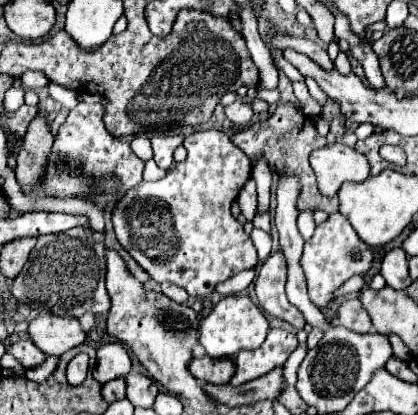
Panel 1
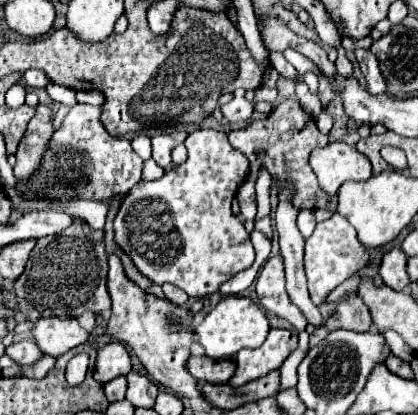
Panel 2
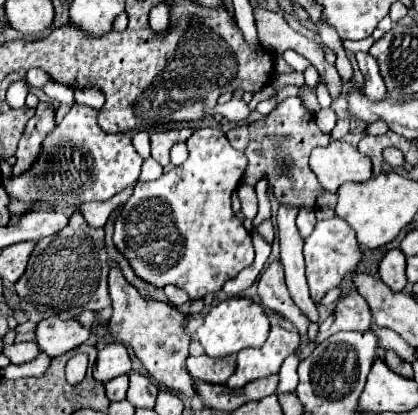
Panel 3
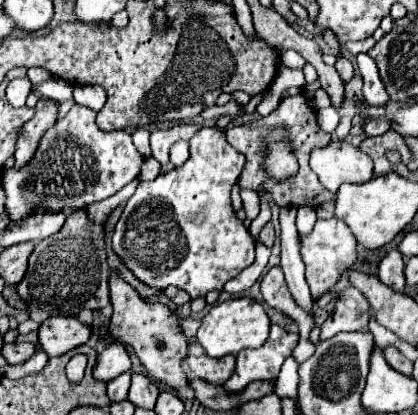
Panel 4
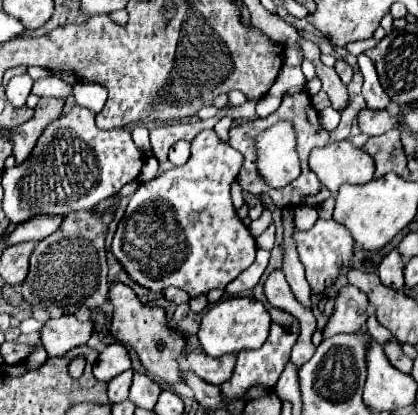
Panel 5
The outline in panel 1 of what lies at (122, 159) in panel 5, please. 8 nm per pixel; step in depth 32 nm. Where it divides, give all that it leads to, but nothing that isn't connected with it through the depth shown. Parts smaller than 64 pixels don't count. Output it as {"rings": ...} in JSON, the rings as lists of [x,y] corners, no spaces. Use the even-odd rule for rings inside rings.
{"rings":[[[80,102],[60,126],[60,132],[54,138],[54,146],[48,154],[48,168],[46,168],[46,182],[42,188],[50,196],[84,196],[90,192],[92,182],[98,174],[116,176],[124,188],[132,188],[142,182],[144,162],[130,150],[128,142],[112,138],[104,126],[104,106],[102,104],[88,104]]]}

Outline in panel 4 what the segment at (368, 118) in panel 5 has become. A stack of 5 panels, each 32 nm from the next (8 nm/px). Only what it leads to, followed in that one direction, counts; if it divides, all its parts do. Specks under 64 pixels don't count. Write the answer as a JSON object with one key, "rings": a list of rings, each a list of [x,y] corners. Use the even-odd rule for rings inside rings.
{"rings":[[[374,118],[374,120],[364,120],[364,132],[368,136],[380,136],[390,130],[390,124],[386,118]]]}

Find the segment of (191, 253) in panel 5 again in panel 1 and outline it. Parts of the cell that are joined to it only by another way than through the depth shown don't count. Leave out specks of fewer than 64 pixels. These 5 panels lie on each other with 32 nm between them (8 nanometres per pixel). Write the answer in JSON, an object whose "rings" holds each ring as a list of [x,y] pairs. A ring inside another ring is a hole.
{"rings":[[[198,130],[198,132],[190,134],[190,136],[186,136],[184,148],[188,148],[188,158],[186,158],[184,162],[176,164],[176,168],[174,168],[172,172],[168,170],[168,174],[166,174],[162,180],[158,180],[158,182],[140,182],[138,186],[130,188],[124,196],[120,196],[120,200],[116,202],[116,206],[114,206],[114,210],[112,210],[112,224],[114,224],[114,230],[116,230],[116,236],[118,236],[120,244],[122,244],[122,246],[130,252],[130,256],[150,274],[150,278],[154,278],[156,282],[172,282],[172,284],[184,288],[190,296],[208,296],[218,282],[224,282],[224,280],[236,276],[238,272],[242,272],[242,270],[252,270],[252,268],[256,268],[256,264],[258,264],[256,248],[254,248],[250,236],[244,232],[242,224],[230,214],[230,204],[238,198],[240,188],[244,188],[244,184],[250,180],[252,164],[250,164],[250,158],[230,140],[230,136],[228,136],[224,130]]]}

